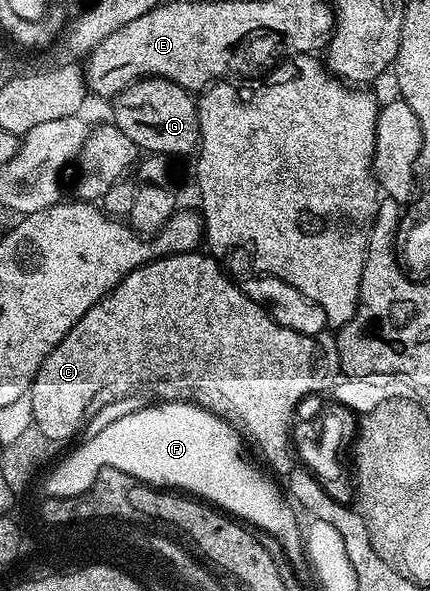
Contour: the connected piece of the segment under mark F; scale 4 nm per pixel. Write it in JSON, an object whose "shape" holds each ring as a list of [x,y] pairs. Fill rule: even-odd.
{"shape":[[[162,402],[130,416],[122,416],[122,420],[114,420],[114,424],[102,428],[98,436],[86,440],[86,444],[75,446],[56,462],[61,461],[49,472],[48,479],[44,482],[44,494],[49,498],[78,497],[90,488],[101,468],[118,468],[131,475],[137,483],[151,484],[157,488],[175,488],[207,500],[211,505],[235,516],[241,523],[276,538],[293,568],[297,572],[308,570],[310,563],[305,553],[305,535],[302,533],[301,523],[296,523],[297,511],[290,505],[282,490],[280,495],[279,488],[267,478],[269,475],[244,455],[241,435],[236,435],[218,415],[211,414],[202,407],[203,405],[191,402]]]}

